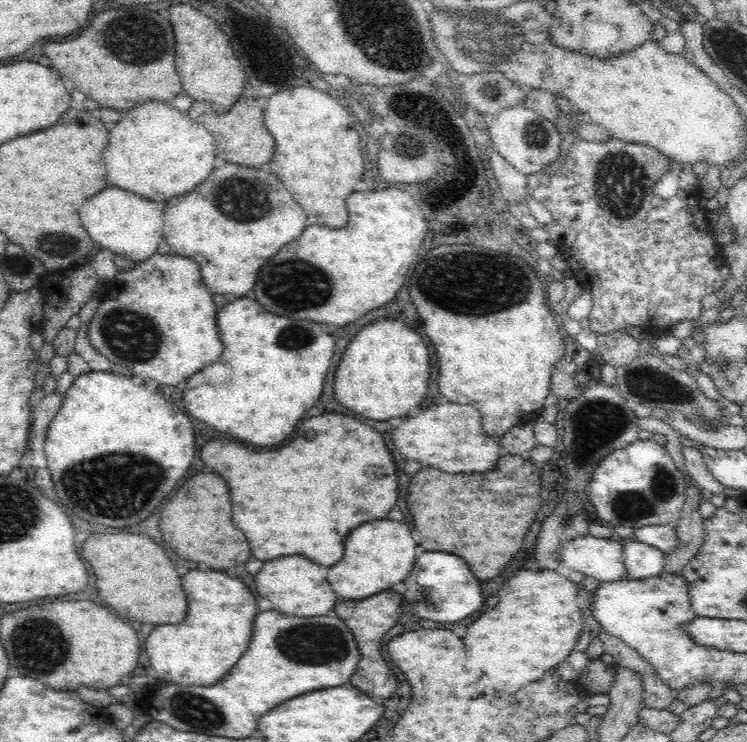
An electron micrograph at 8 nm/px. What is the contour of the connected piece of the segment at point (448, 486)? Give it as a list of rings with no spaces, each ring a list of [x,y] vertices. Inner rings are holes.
[[[504,453],[498,458],[498,468],[484,474],[448,474],[438,468],[420,470],[408,488],[408,508],[420,534],[420,546],[432,552],[450,552],[462,556],[476,578],[492,580],[522,548],[522,540],[534,522],[542,500],[542,469],[528,458]]]

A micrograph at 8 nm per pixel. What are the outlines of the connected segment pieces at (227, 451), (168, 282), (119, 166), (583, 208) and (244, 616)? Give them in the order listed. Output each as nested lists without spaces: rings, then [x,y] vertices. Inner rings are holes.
[[[322,414],[300,422],[292,442],[280,450],[258,452],[238,442],[212,440],[200,450],[200,456],[206,466],[216,470],[228,482],[234,504],[232,520],[236,528],[246,534],[252,556],[260,560],[274,560],[300,552],[322,566],[334,566],[343,560],[344,538],[348,532],[362,522],[386,519],[398,502],[396,466],[382,434],[344,414]],[[306,432],[314,432],[314,438],[308,438]]]
[[[156,251],[146,260],[136,262],[134,268],[118,271],[113,279],[103,284],[103,292],[105,296],[88,325],[90,344],[106,356],[111,364],[128,366],[134,376],[152,378],[160,384],[175,387],[178,382],[190,378],[194,372],[218,360],[220,352],[224,350],[216,328],[216,304],[200,280],[198,264],[190,258],[176,256],[171,252],[159,254]]]
[[[145,102],[122,115],[122,120],[108,134],[108,148],[104,152],[104,164],[108,170],[108,182],[128,192],[150,200],[165,202],[173,196],[191,191],[214,168],[215,140],[201,125],[165,102]]]
[[[576,138],[568,148],[566,157],[562,163],[562,168],[556,174],[535,174],[527,176],[528,194],[534,200],[541,202],[548,210],[550,210],[553,220],[563,228],[561,244],[558,247],[563,257],[570,262],[572,276],[578,278],[580,282],[588,284],[590,293],[592,293],[592,308],[589,318],[589,328],[595,334],[607,334],[616,330],[625,330],[626,326],[639,326],[644,334],[661,336],[668,333],[669,327],[681,320],[696,320],[702,314],[702,298],[706,294],[716,293],[724,286],[726,279],[722,277],[720,268],[726,264],[722,256],[722,249],[716,244],[714,237],[711,235],[709,228],[703,227],[701,224],[706,217],[706,211],[698,206],[698,187],[701,180],[692,171],[690,163],[680,163],[668,158],[656,148],[649,147],[644,143],[629,143],[622,139],[610,138],[606,142],[586,141],[582,138]],[[668,174],[676,174],[681,180],[681,186],[674,196],[666,196],[666,192],[657,192],[656,186],[658,182]]]
[[[190,570],[182,578],[182,586],[188,598],[188,616],[182,624],[156,626],[146,640],[146,650],[152,668],[158,672],[158,680],[181,684],[182,686],[212,686],[224,680],[224,676],[236,666],[236,660],[248,650],[252,640],[252,624],[258,614],[256,596],[246,588],[240,578],[226,576],[214,570]]]

